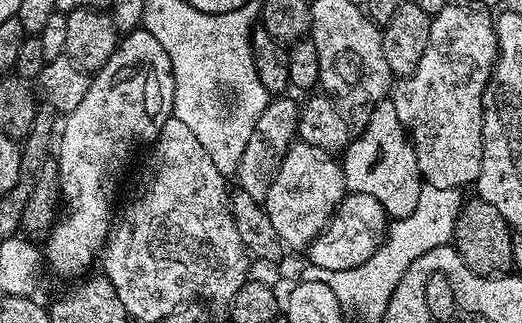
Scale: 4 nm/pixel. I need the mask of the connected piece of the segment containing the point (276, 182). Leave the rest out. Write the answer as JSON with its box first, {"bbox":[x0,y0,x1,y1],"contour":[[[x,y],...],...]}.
{"bbox":[265,141,344,251],"contour":[[[292,141],[285,156],[278,159],[265,199],[269,221],[284,247],[302,251],[310,246],[331,221],[344,193],[342,165],[321,148]]]}

